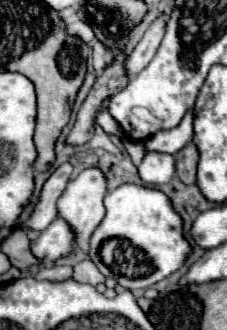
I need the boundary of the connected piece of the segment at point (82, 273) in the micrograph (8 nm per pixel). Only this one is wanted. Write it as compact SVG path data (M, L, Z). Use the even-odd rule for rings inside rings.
M84 259L82 263L74 265L74 279L78 283L88 283L88 285L98 285L98 283L104 283L104 275L98 271L98 267L90 261L90 259Z

